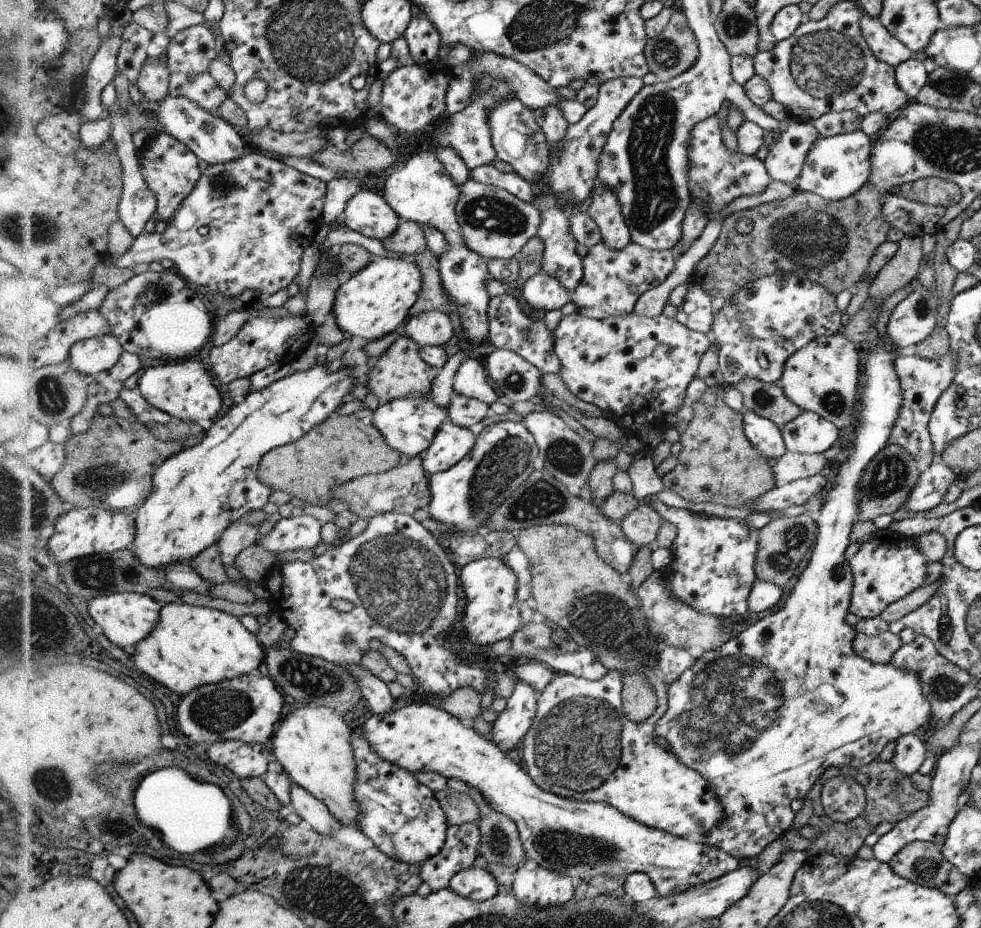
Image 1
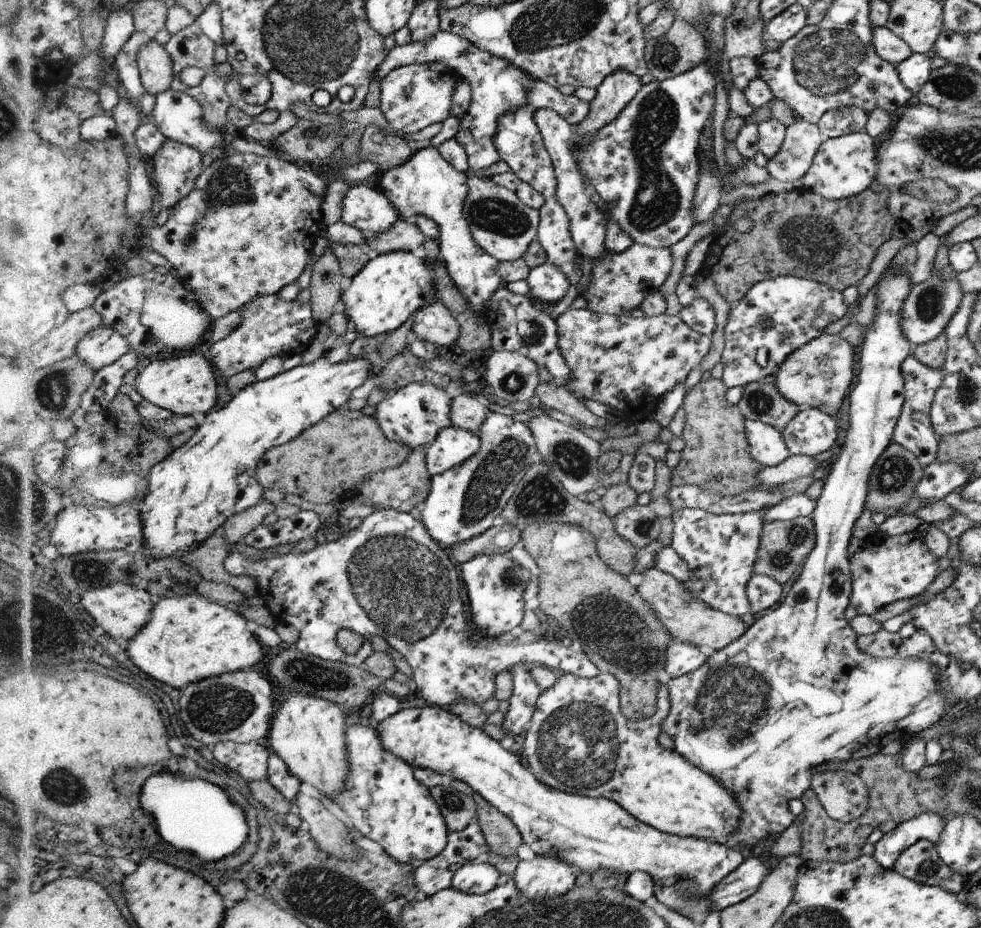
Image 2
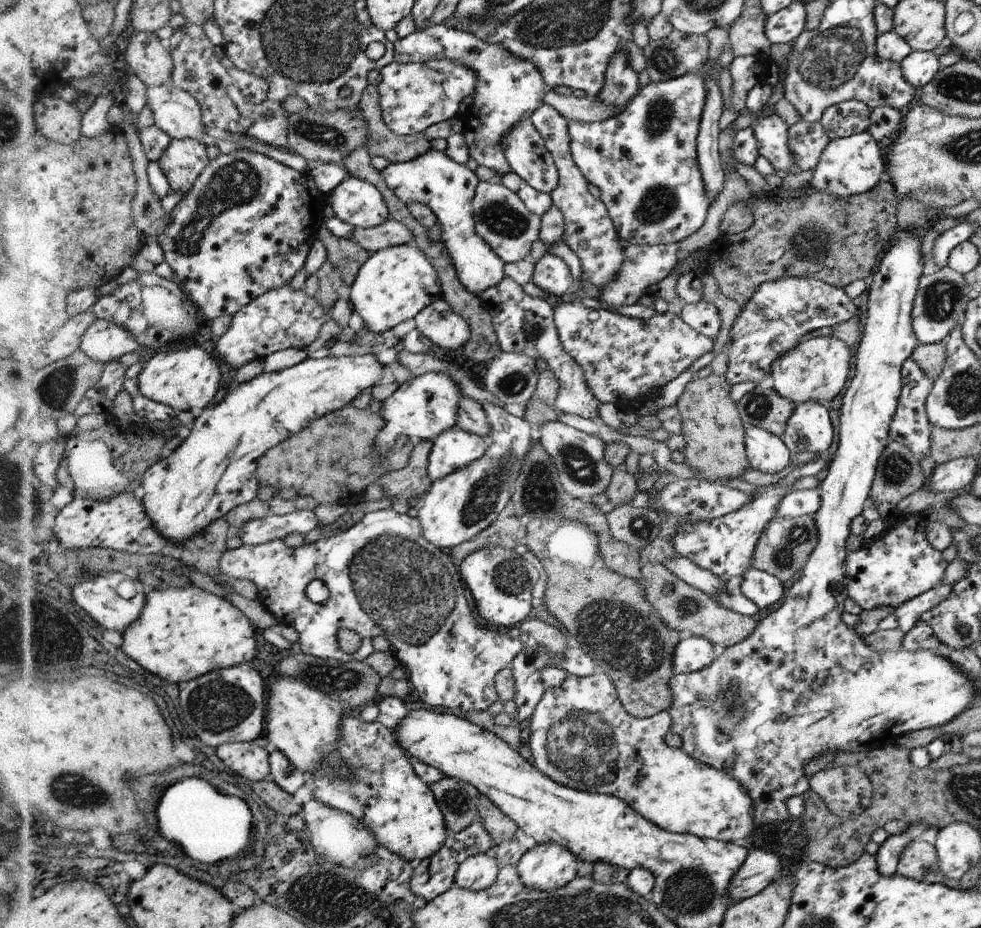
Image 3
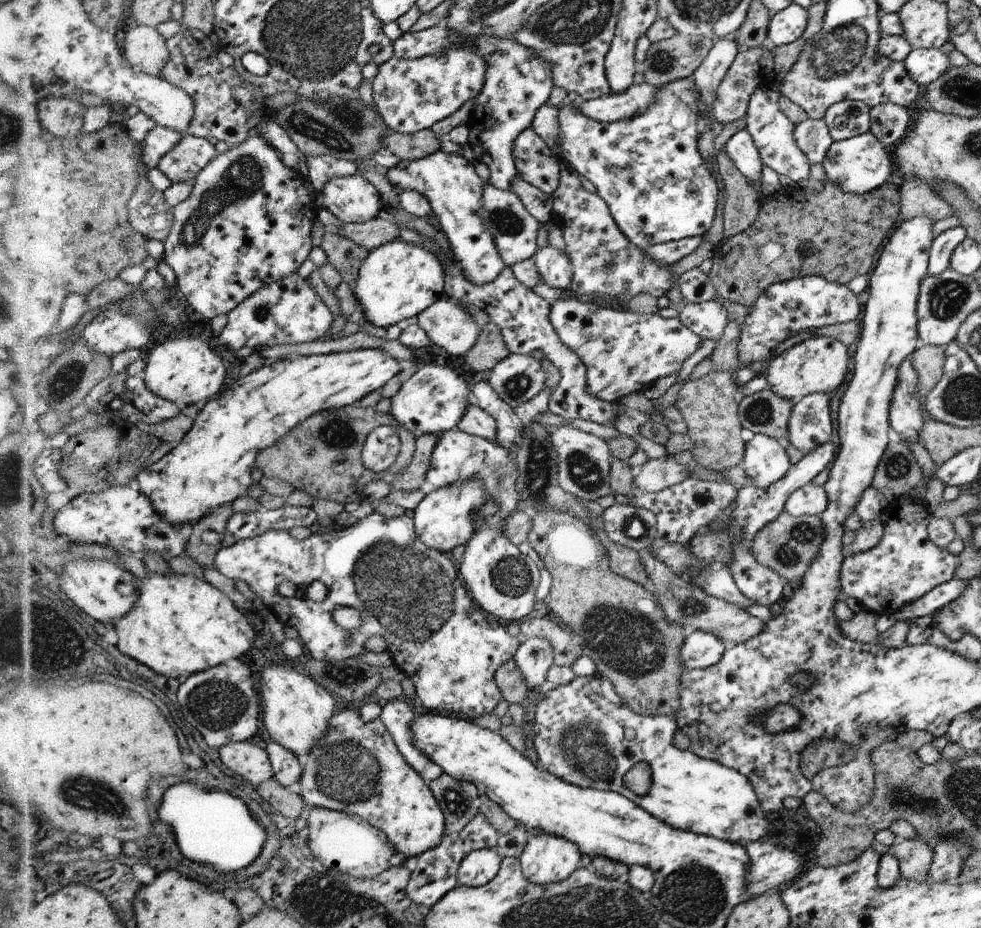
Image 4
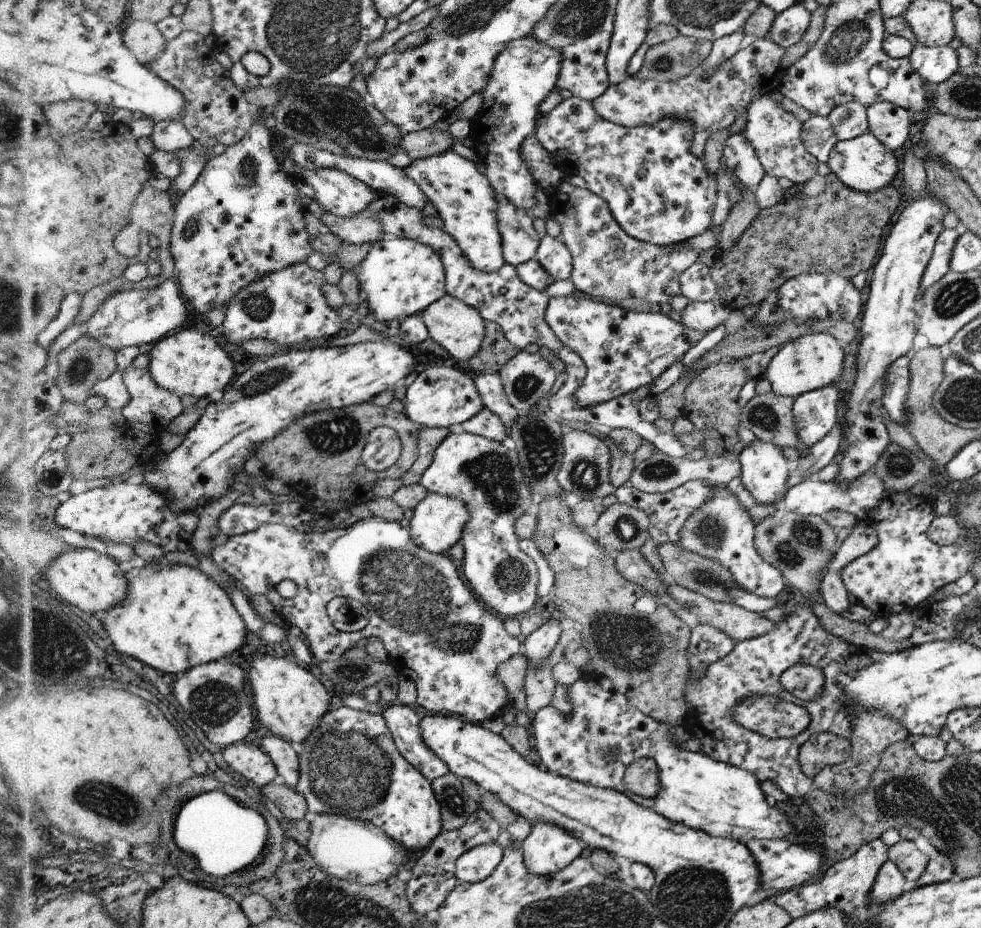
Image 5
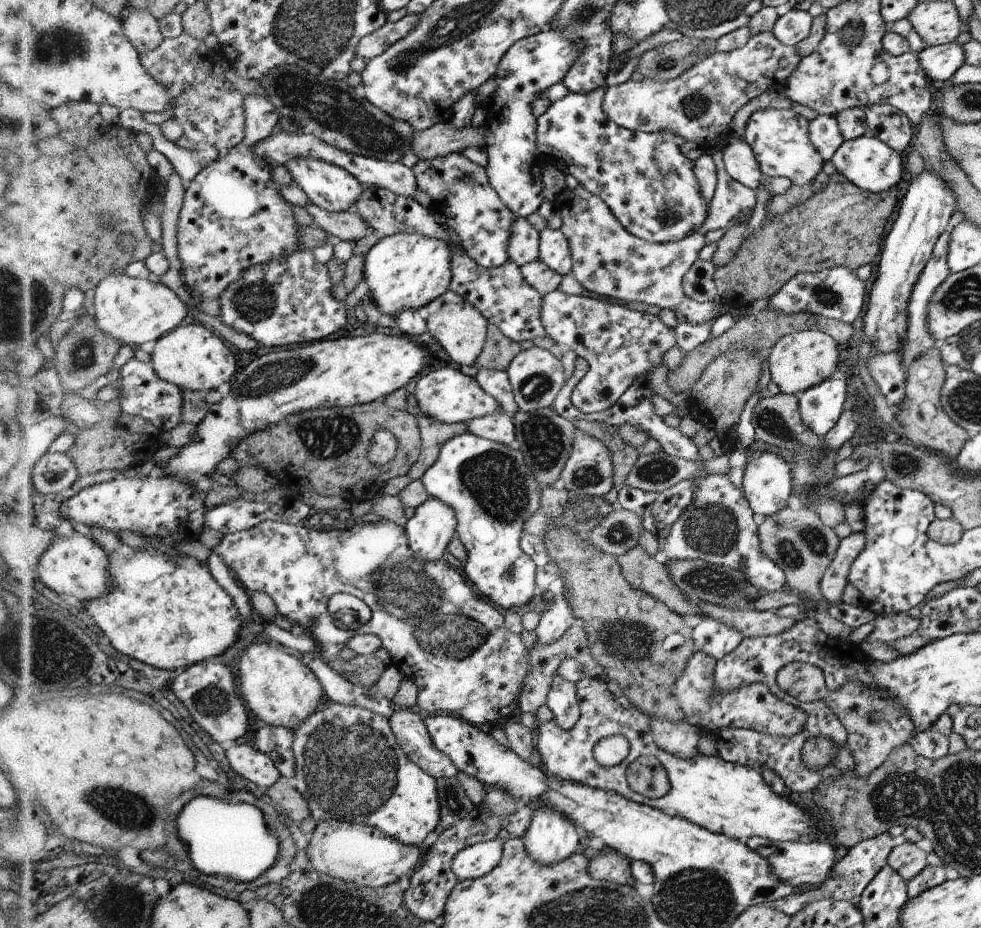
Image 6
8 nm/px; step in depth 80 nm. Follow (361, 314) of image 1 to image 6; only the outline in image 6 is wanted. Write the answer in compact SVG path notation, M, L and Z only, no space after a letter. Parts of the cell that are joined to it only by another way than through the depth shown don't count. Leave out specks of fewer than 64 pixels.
M397 233L380 238L365 256L364 281L368 285L368 296L374 300L382 314L398 315L408 308L422 309L450 290L453 280L453 248L446 240L422 236L417 233Z

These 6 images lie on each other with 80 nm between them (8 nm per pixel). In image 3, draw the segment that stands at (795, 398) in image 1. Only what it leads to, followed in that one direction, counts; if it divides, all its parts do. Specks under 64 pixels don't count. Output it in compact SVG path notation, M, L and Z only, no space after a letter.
M832 335L812 338L798 344L773 364L770 372L774 380L773 390L779 396L792 401L795 406L808 400L832 400L846 386L850 378L850 364L852 352L844 341Z

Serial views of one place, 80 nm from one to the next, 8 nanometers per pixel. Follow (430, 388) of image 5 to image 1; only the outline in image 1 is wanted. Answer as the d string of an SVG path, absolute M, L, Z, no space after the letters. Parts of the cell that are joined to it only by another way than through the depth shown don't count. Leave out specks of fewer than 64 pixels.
M432 392L412 398L398 398L390 400L388 403L382 403L379 408L374 411L372 424L380 430L382 436L386 436L386 442L391 448L402 452L405 459L413 458L418 454L426 451L433 443L434 436L440 430L441 425L448 420L447 409L440 408L434 404L432 400Z

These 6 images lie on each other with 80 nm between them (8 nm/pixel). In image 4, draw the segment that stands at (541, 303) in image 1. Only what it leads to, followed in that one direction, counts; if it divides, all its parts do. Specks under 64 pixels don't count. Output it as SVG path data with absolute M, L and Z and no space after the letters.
M548 245L546 248L537 250L534 260L538 272L541 273L542 283L554 288L569 290L573 283L573 262L564 251Z

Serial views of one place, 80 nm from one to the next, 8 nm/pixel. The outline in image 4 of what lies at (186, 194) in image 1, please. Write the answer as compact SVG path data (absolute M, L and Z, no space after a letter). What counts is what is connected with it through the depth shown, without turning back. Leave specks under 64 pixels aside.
M188 133L176 148L162 158L158 168L173 183L197 180L218 156L218 150L210 140Z

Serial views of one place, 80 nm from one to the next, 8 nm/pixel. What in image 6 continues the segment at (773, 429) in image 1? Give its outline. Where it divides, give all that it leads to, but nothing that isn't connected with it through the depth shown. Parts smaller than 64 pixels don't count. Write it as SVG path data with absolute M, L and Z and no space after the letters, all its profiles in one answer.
M748 449L747 460L742 490L753 508L753 514L770 518L788 506L788 500L793 494L792 471L789 464L774 452L754 452Z

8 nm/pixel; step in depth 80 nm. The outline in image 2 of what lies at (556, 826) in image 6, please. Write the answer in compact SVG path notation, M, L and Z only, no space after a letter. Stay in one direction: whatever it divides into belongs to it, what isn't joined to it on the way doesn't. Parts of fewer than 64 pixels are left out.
M536 855L531 862L519 862L512 876L520 892L530 899L557 898L576 885L581 869L558 856Z

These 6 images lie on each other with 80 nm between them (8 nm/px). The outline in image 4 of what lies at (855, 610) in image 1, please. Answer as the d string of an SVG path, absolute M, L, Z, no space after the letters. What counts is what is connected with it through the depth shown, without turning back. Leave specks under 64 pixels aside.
M901 497L888 501L888 507L879 517L884 528L882 539L878 546L868 552L847 556L841 568L841 586L846 597L852 597L867 610L879 615L894 615L908 604L914 604L928 592L933 591L940 584L954 579L954 572L959 565L958 556L950 553L946 548L939 548L926 536L928 512L919 500Z

